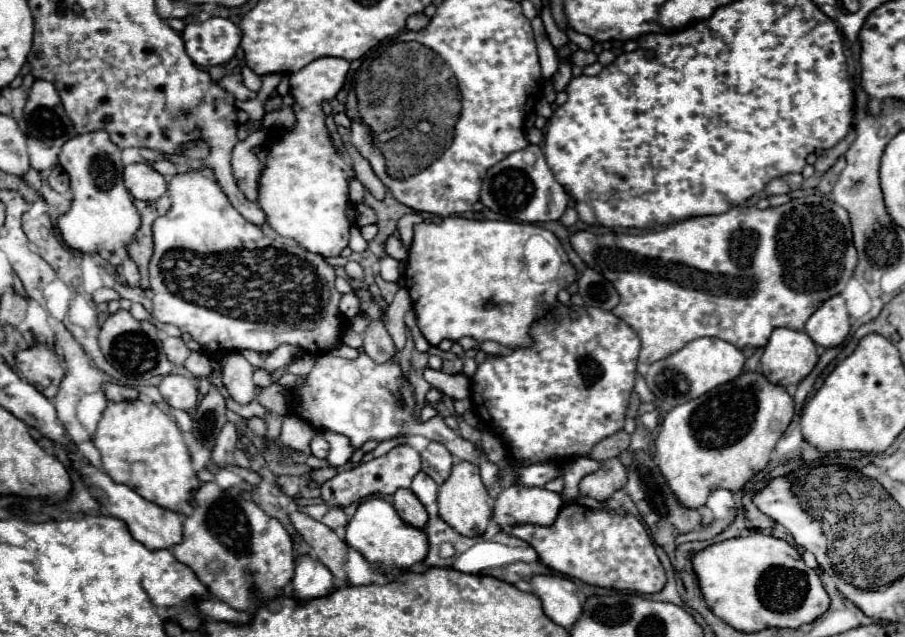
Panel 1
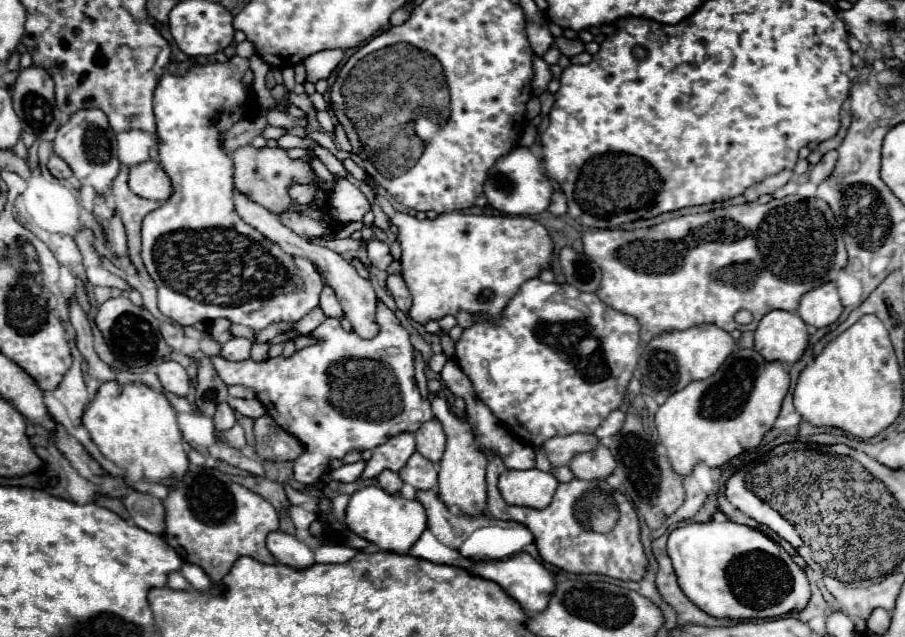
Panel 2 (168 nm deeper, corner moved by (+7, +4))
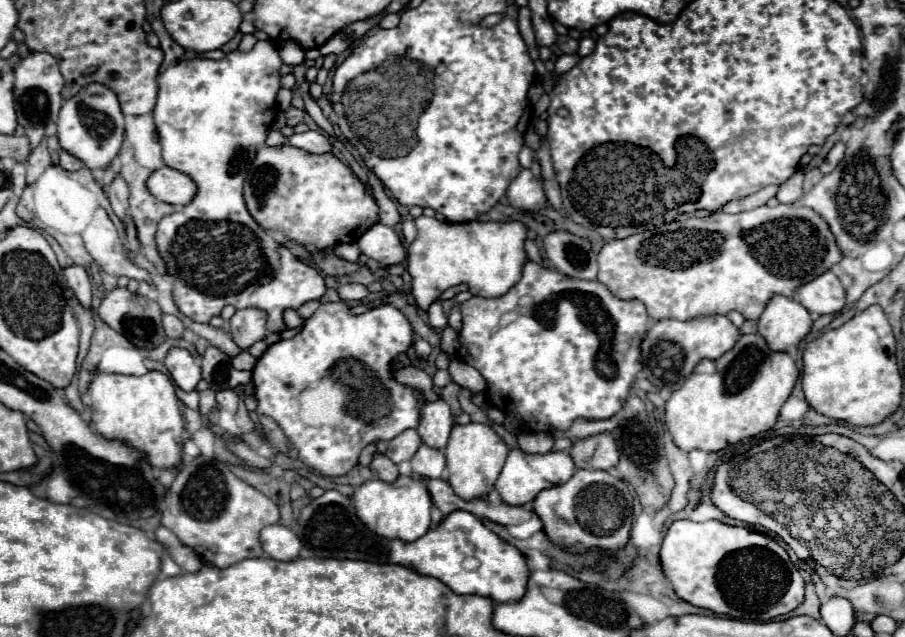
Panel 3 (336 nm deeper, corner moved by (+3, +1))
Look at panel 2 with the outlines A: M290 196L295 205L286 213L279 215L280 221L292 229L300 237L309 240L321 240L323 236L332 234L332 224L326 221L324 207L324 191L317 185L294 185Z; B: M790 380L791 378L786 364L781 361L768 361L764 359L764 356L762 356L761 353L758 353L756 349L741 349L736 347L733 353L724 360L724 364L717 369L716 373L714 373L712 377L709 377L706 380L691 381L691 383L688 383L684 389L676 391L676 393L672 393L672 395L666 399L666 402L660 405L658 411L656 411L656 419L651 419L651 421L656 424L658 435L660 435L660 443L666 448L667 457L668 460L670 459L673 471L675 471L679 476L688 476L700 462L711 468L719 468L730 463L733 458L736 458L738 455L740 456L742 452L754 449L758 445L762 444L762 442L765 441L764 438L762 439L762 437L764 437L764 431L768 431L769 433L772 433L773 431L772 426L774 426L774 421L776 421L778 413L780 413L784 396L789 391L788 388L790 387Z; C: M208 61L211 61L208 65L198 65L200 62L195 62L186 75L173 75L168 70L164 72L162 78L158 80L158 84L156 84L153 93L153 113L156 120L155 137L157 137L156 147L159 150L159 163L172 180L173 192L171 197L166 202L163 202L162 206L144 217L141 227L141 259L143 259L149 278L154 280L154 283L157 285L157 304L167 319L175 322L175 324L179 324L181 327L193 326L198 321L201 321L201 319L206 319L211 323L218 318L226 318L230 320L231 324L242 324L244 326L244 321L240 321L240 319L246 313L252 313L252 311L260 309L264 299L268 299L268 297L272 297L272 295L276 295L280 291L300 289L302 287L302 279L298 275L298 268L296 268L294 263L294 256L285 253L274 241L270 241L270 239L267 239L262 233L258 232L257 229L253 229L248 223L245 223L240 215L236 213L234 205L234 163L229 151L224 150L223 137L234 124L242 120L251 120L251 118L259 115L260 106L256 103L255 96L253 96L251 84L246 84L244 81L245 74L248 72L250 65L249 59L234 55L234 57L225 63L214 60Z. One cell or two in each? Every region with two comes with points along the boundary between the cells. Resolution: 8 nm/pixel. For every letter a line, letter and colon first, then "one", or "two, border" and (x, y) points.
A: one
B: one
C: one

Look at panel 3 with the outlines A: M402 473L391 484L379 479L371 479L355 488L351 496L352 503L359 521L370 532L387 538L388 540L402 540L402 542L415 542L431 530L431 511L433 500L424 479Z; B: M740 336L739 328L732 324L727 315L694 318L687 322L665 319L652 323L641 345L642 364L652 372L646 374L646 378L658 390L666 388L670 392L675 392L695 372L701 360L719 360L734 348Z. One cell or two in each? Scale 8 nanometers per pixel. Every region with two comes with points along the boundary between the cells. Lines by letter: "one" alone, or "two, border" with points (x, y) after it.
A: one
B: one

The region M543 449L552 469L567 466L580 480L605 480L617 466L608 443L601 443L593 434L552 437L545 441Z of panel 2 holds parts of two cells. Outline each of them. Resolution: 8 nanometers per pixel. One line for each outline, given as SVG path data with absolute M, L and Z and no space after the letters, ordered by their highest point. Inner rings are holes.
M572 433L548 439L543 444L543 449L553 469L568 466L574 455L592 451L598 445L601 445L601 442L596 435Z
M608 443L596 446L592 451L574 455L569 465L574 477L580 480L607 479L616 469L616 459L610 452Z

